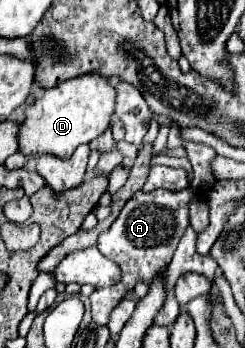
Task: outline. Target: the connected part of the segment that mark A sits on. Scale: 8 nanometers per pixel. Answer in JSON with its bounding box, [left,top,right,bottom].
[91,189,191,325]

